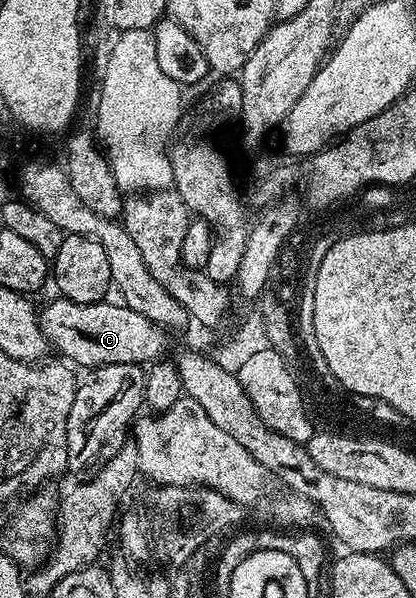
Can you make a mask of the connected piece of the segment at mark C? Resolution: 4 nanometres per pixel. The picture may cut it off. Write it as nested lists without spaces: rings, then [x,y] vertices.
[[[57,296],[55,300],[45,309],[39,310],[40,326],[49,346],[55,352],[57,349],[65,362],[73,366],[85,365],[85,370],[91,371],[101,365],[143,366],[145,363],[159,361],[165,356],[165,330],[146,319],[146,315],[138,315],[138,311],[128,305],[111,305],[111,300],[108,299],[89,305],[79,305],[62,296]]]

